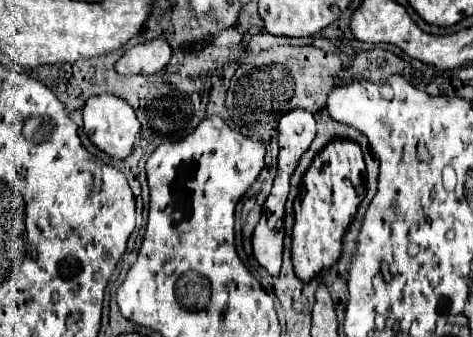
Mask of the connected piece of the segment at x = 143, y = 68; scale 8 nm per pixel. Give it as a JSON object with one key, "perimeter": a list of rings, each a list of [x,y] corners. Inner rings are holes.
{"perimeter":[[[159,36],[151,42],[137,44],[129,48],[115,64],[115,70],[123,76],[127,74],[155,74],[165,68],[171,60],[171,46],[169,42]]]}

